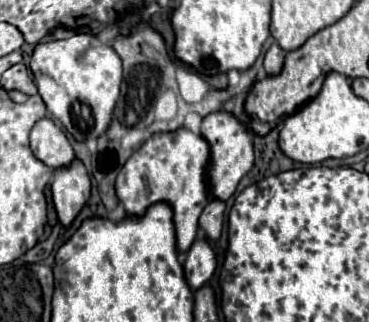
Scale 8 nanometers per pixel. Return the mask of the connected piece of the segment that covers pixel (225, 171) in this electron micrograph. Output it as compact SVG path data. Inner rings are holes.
M218 110L214 114L208 114L202 120L202 130L200 134L208 140L210 144L210 164L208 164L208 182L212 186L210 192L210 200L212 198L220 198L220 200L228 200L240 178L244 174L250 172L250 168L254 166L254 146L252 146L252 136L248 132L248 128L232 114L226 110Z

